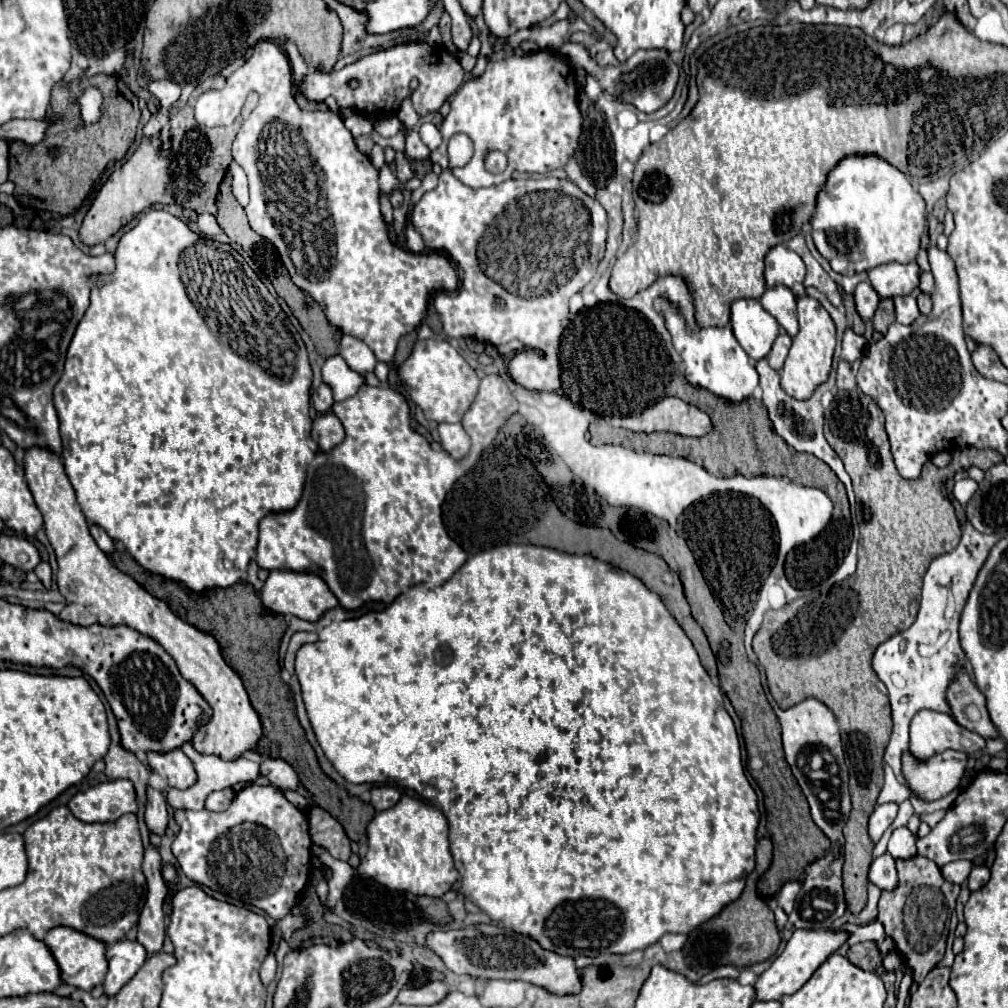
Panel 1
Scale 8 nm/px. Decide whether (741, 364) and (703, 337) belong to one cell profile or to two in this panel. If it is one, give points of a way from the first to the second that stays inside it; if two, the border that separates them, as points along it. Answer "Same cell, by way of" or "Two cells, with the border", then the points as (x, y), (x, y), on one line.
Same cell, by way of (716, 357)

